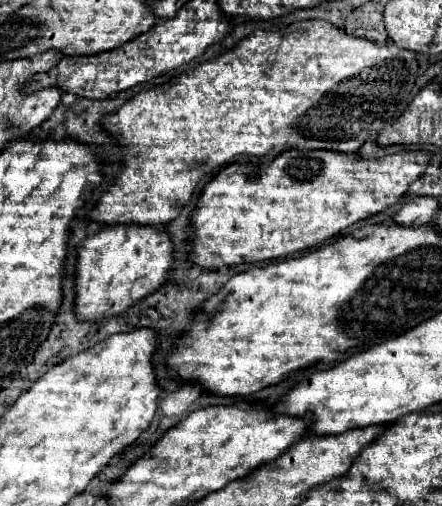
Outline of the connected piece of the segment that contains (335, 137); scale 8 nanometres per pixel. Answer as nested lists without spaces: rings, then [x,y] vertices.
[[[312,19],[312,21],[298,21],[288,27],[282,27],[280,31],[254,31],[250,37],[242,39],[232,51],[220,55],[218,59],[206,61],[176,79],[172,79],[166,85],[160,85],[156,89],[142,91],[134,95],[128,103],[124,103],[114,115],[106,117],[102,123],[106,129],[114,135],[120,137],[120,145],[124,147],[124,169],[118,173],[116,183],[108,189],[106,195],[100,197],[96,209],[90,213],[92,219],[108,223],[108,225],[118,225],[118,223],[140,223],[140,225],[168,225],[174,221],[180,211],[190,203],[192,195],[196,193],[198,185],[204,185],[210,177],[214,177],[218,171],[222,171],[230,159],[236,155],[256,155],[262,157],[264,161],[272,161],[278,153],[286,149],[334,149],[334,151],[346,151],[346,153],[356,153],[368,139],[374,139],[380,131],[390,127],[390,123],[398,121],[398,115],[408,107],[410,99],[416,95],[416,79],[418,79],[418,61],[414,51],[400,49],[396,43],[386,41],[384,45],[378,45],[376,41],[348,35],[344,29],[334,27],[328,21],[322,19]]]

